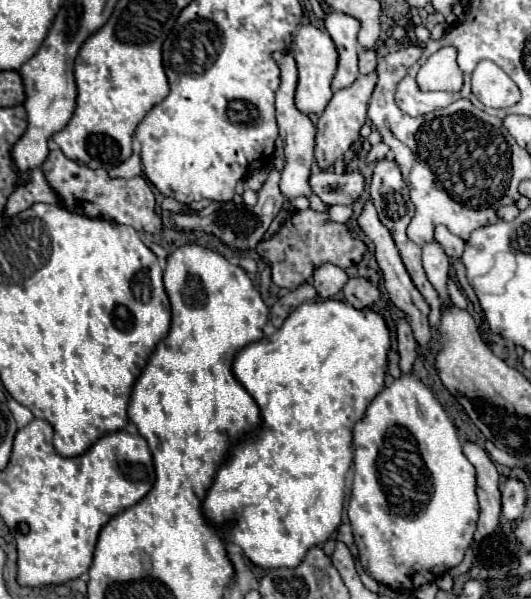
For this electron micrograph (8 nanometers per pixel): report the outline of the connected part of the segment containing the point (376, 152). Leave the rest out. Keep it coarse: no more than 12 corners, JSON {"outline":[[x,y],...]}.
{"outline":[[384,142],[372,146],[366,162],[386,158],[388,148]]}

